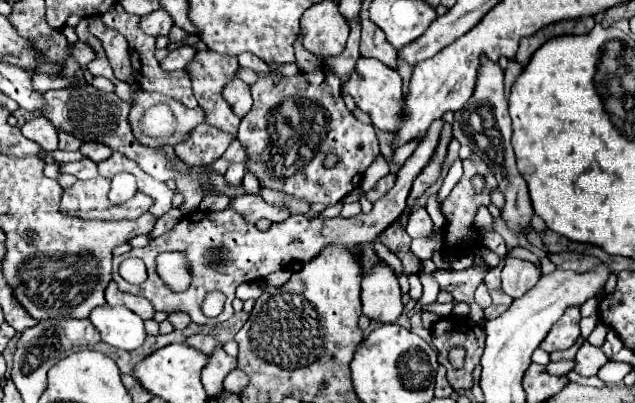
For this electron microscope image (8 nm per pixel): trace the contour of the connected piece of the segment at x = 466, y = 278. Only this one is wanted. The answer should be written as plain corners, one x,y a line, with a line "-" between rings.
474,263
466,271
436,271
434,273
442,291
448,291
456,301
469,305
468,317
478,325
482,325
485,319
482,308
474,301
474,291
482,283
488,269
490,265
486,263
480,263
480,265

